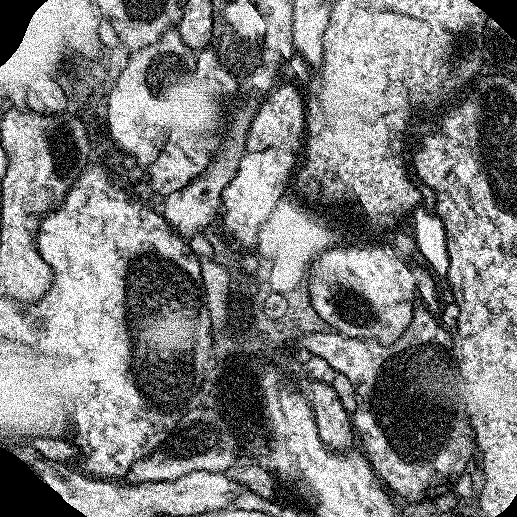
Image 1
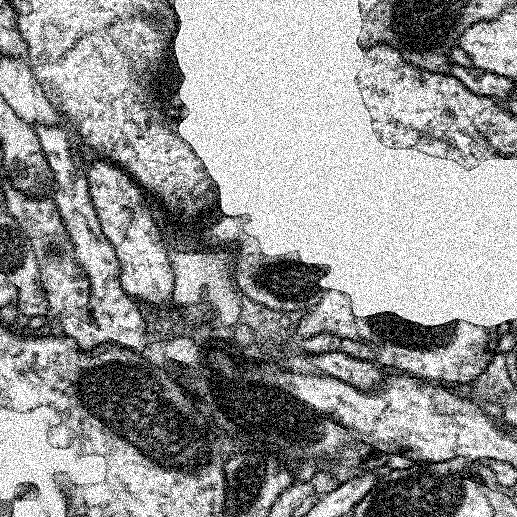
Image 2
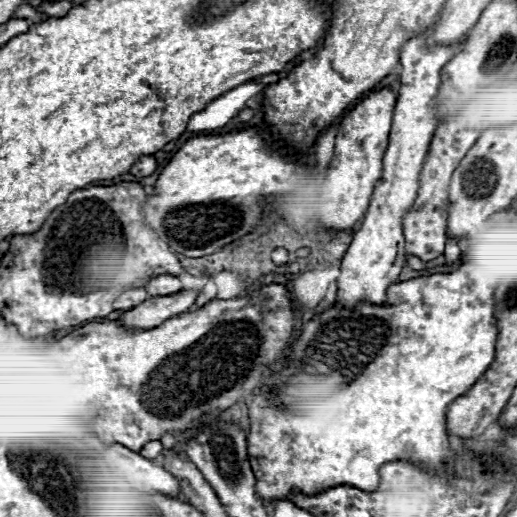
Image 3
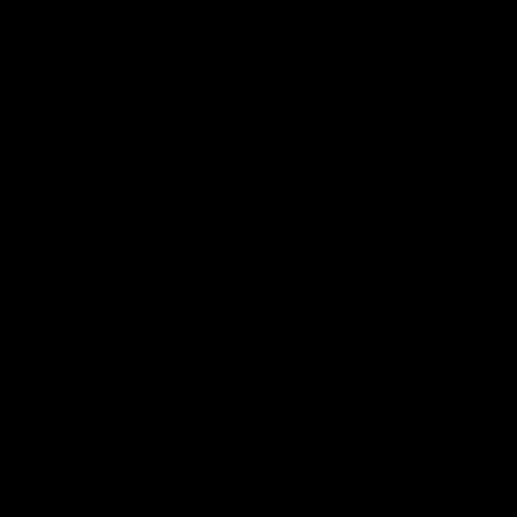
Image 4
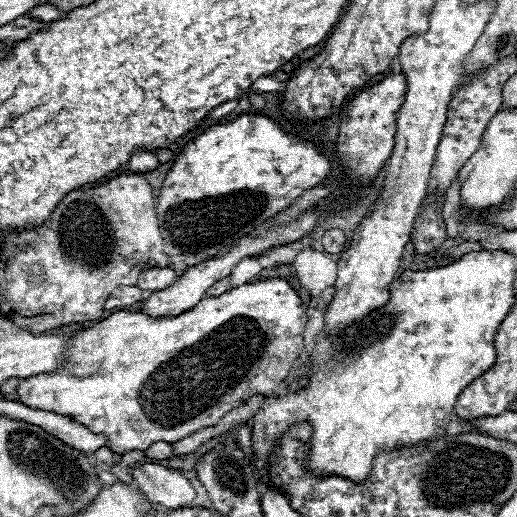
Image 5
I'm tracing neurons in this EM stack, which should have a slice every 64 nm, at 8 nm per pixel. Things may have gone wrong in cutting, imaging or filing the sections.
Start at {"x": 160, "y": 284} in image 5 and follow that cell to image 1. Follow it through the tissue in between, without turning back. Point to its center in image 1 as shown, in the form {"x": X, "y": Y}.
{"x": 316, "y": 367}

